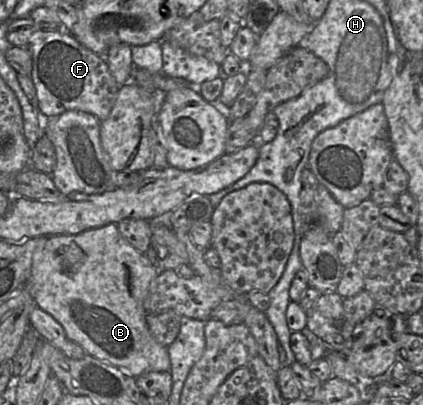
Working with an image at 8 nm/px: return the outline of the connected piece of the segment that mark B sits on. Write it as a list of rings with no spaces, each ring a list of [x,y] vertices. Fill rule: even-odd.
[[[110,223],[102,227],[88,229],[76,235],[53,235],[46,238],[47,240],[44,247],[37,250],[33,255],[30,277],[23,285],[23,288],[29,292],[35,304],[43,311],[52,315],[62,325],[67,337],[70,340],[79,344],[87,354],[97,358],[98,360],[121,368],[134,378],[137,378],[147,372],[170,372],[171,362],[168,349],[157,342],[151,334],[146,322],[148,313],[144,309],[143,303],[149,293],[152,282],[159,271],[150,263],[145,253],[139,252],[122,237],[116,223]]]

